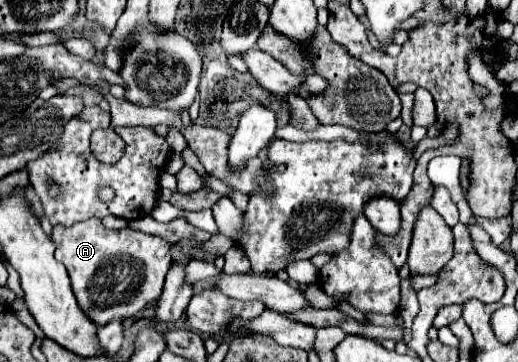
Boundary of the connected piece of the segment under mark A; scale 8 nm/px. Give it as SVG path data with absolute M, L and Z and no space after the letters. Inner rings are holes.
M86 219L80 223L74 223L70 227L54 225L52 229L52 241L56 243L56 259L68 269L72 291L76 295L76 301L80 309L94 321L98 327L114 321L114 319L130 319L136 317L142 309L152 305L164 285L166 271L172 265L170 255L170 243L158 235L148 235L142 231L134 231L130 227L126 229L106 229L100 219ZM120 257L130 259L132 263L144 263L144 279L138 285L138 289L130 289L130 285L114 285L114 281L108 279L110 273L102 269L106 265L106 259Z

